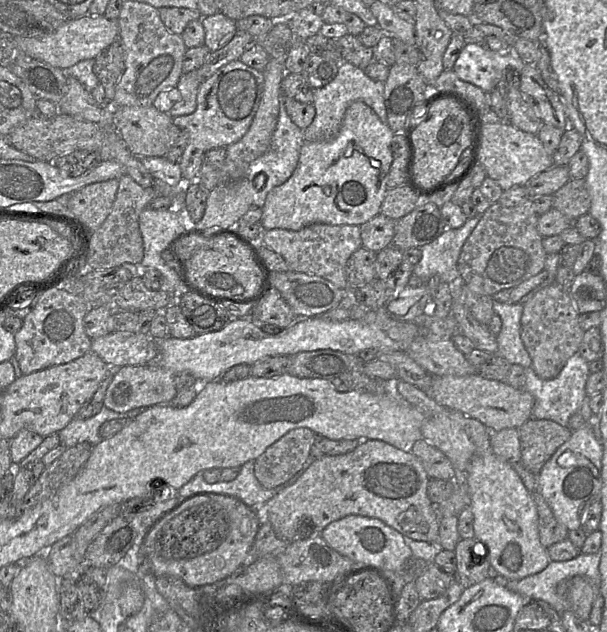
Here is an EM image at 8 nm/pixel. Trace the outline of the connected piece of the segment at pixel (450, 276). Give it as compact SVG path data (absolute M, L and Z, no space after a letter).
M480 215L467 218L458 228L446 228L431 242L419 247L420 260L413 266L412 274L427 280L437 275L442 284L456 286L460 282L458 258L464 242L477 225Z

